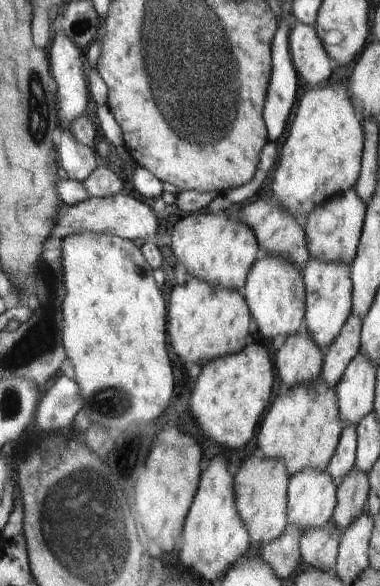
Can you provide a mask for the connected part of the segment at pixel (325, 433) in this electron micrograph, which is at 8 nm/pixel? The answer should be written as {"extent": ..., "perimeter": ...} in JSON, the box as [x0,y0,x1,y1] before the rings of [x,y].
{"extent":[257,375,344,476],"perimeter":[[[321,375],[316,381],[308,381],[307,385],[298,385],[298,388],[290,388],[286,394],[280,394],[276,402],[272,402],[272,410],[264,416],[257,431],[258,444],[262,448],[260,457],[280,460],[290,476],[308,467],[325,470],[335,457],[342,437],[344,425],[338,395],[335,388],[328,387],[322,378]]]}

